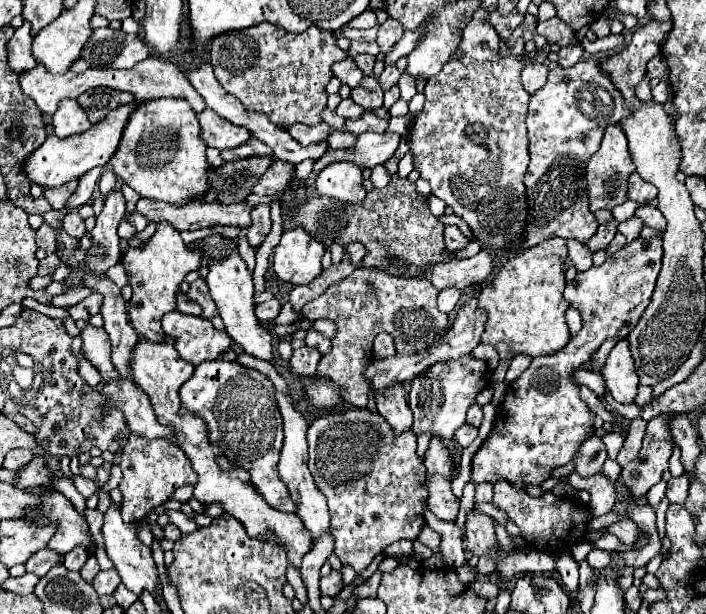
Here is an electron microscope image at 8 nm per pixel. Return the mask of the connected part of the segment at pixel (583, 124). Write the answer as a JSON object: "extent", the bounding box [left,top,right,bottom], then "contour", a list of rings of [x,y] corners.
{"extent":[524,61,628,249],"contour":[[[580,61],[574,67],[554,67],[546,85],[532,93],[526,117],[530,139],[530,165],[524,177],[530,227],[526,229],[526,249],[554,235],[586,243],[598,223],[586,199],[586,161],[598,151],[606,125],[618,125],[628,115],[622,95],[598,67],[598,61]]]}

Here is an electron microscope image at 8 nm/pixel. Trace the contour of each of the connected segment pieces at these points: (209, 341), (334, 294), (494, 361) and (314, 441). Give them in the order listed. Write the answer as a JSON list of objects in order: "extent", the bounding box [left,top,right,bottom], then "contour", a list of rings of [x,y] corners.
[{"extent":[162,311,232,365],"contour":[[[168,311],[162,317],[162,329],[174,341],[180,357],[194,365],[216,359],[220,353],[230,349],[232,343],[224,331],[214,329],[212,321],[184,315],[180,311]]]},{"extent":[302,269,448,407],"contour":[[[356,269],[350,277],[330,285],[302,309],[306,319],[330,319],[336,325],[330,353],[320,359],[316,373],[344,387],[344,399],[350,405],[366,407],[369,387],[364,371],[373,360],[374,337],[382,331],[390,333],[400,355],[424,353],[436,347],[448,329],[448,315],[436,307],[436,297],[438,289],[426,279],[392,277],[378,269]]]},{"extent":[471,345,499,369],"contour":[[[478,345],[471,352],[471,356],[485,360],[492,369],[496,369],[499,364],[499,356],[492,345]]]},{"extent":[308,407,428,573],"contour":[[[348,407],[342,409],[342,413],[328,413],[324,417],[318,417],[308,427],[308,451],[310,473],[316,481],[316,487],[326,497],[332,517],[332,553],[342,561],[342,565],[350,565],[356,573],[362,573],[372,563],[372,559],[394,541],[416,539],[418,531],[424,525],[422,505],[428,493],[422,487],[426,469],[416,455],[416,435],[412,431],[404,431],[400,437],[394,437],[390,425],[378,413]]]}]

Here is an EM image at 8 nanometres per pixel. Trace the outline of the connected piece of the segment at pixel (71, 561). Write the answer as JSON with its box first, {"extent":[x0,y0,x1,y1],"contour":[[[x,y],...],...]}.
{"extent":[64,545,88,571],"contour":[[[78,545],[78,547],[74,547],[72,551],[68,551],[68,553],[64,555],[64,567],[70,569],[70,571],[80,571],[80,567],[84,565],[86,559],[88,559],[86,547]]]}

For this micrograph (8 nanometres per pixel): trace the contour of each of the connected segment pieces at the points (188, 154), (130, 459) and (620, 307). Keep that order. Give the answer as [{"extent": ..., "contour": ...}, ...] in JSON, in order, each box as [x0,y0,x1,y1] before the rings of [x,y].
[{"extent":[110,97,208,203],"contour":[[[160,97],[142,101],[126,121],[118,151],[110,159],[110,167],[140,197],[186,203],[196,195],[204,195],[208,189],[206,145],[200,139],[196,113],[186,99]]]},{"extent":[118,435,194,523],"contour":[[[130,435],[128,443],[122,447],[120,469],[122,469],[122,479],[118,487],[124,497],[120,511],[126,523],[138,523],[140,519],[146,517],[150,509],[168,501],[174,489],[186,483],[194,483],[194,469],[190,465],[190,459],[182,453],[180,447],[174,447],[172,443],[162,443],[162,439],[146,441],[138,439],[138,435]]]},{"extent":[472,237,662,489],"contour":[[[658,237],[634,239],[608,257],[602,265],[576,273],[564,289],[564,299],[582,315],[582,331],[568,345],[554,353],[532,359],[530,367],[508,385],[504,403],[498,407],[496,425],[488,439],[472,457],[472,477],[476,485],[482,481],[506,479],[522,489],[526,483],[540,485],[550,477],[554,467],[572,461],[578,443],[594,433],[594,415],[578,395],[578,385],[570,379],[574,367],[582,367],[588,357],[606,339],[626,337],[642,317],[650,303],[656,277],[660,273],[662,241]]]}]

